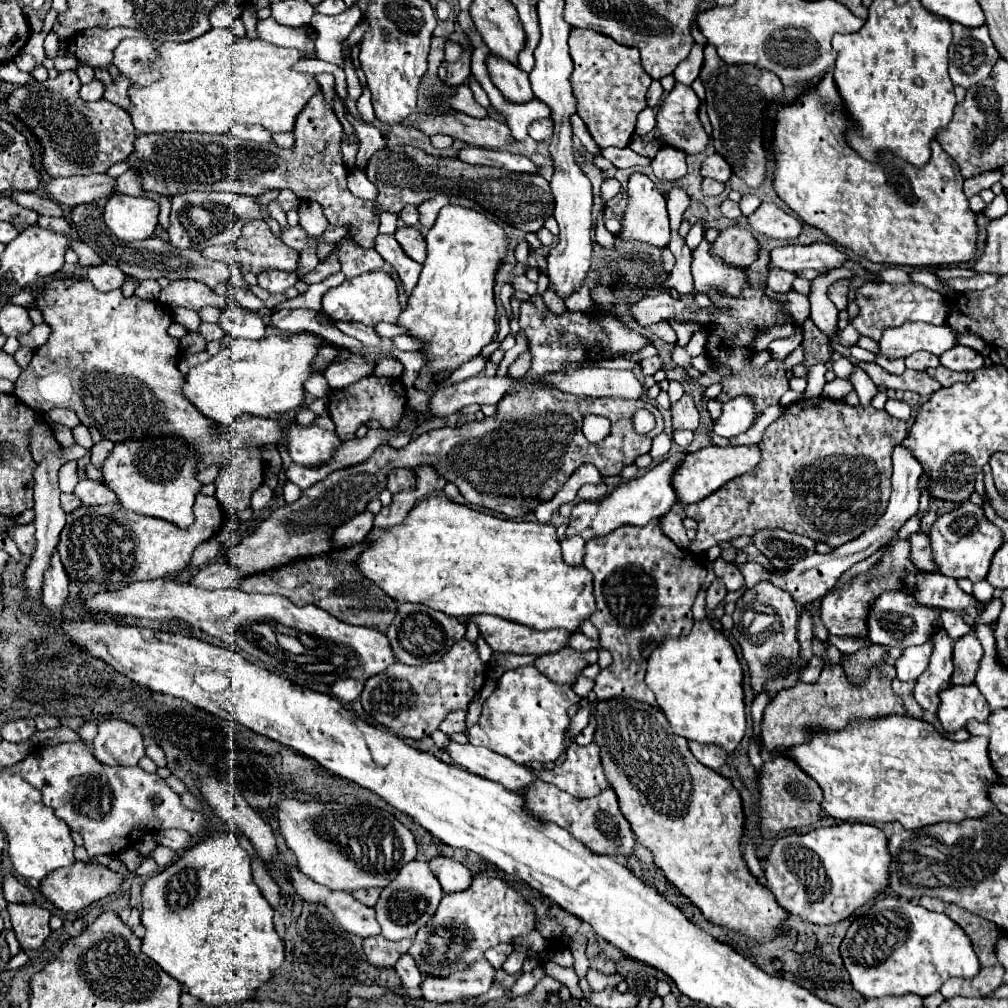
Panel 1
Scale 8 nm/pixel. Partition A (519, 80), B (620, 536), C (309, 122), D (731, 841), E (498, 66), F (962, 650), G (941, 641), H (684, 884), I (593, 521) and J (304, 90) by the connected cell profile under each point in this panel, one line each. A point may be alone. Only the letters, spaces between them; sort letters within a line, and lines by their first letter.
A E
B
C
D H
F
G
I
J

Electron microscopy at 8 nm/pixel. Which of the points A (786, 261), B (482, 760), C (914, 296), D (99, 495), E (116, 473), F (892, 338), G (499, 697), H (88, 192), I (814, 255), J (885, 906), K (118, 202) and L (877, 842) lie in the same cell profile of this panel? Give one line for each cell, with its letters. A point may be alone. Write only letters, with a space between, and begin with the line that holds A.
A I
B
C
D
E
F
G
H
J
K
L

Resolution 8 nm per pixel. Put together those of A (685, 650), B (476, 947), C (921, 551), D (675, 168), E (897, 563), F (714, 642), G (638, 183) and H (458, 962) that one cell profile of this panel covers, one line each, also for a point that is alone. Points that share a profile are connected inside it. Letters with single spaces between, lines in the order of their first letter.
A F
B H
C
D
E
G

